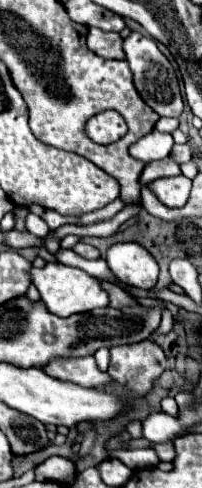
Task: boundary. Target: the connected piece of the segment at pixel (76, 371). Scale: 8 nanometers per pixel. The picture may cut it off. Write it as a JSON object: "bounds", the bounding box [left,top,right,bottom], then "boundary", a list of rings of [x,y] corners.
{"bounds":[45,357,113,387],"boundary":[[[77,357],[77,359],[55,359],[49,361],[45,367],[45,373],[51,373],[51,377],[57,379],[67,379],[71,383],[77,383],[81,387],[107,387],[109,383],[113,383],[111,375],[101,371],[97,367],[95,357]]]}

